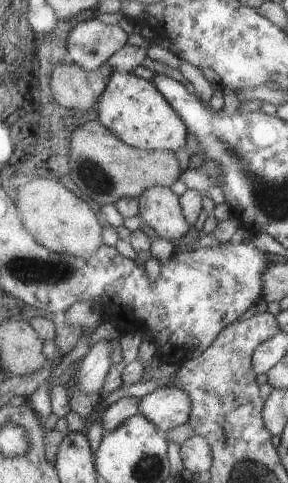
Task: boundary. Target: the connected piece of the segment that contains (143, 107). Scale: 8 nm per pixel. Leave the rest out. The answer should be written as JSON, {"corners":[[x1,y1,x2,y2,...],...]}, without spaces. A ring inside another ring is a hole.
{"corners":[[111,70,112,77,97,103,99,119,126,144,144,150,170,150,178,152,186,146,188,126,169,99,158,90,154,81,138,78,132,73]]}

